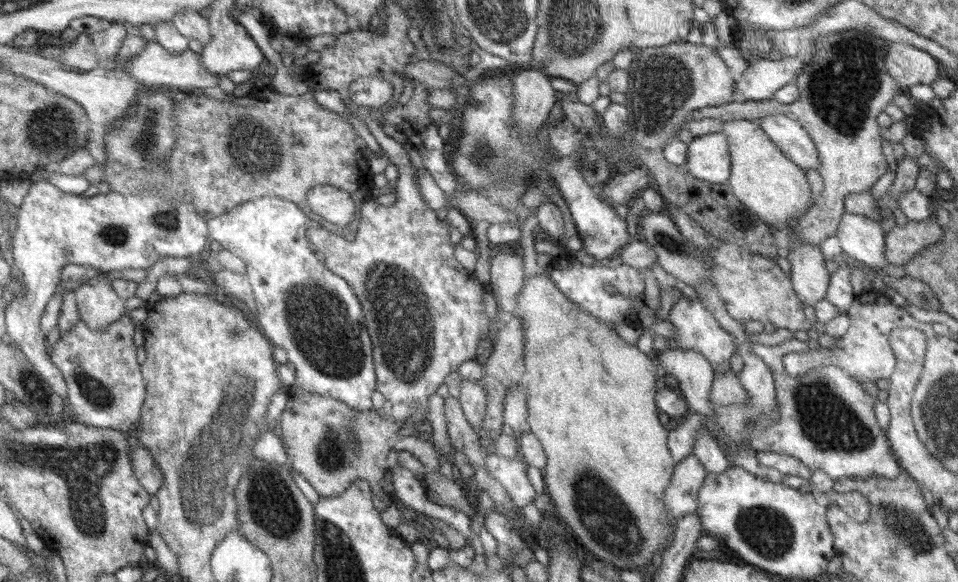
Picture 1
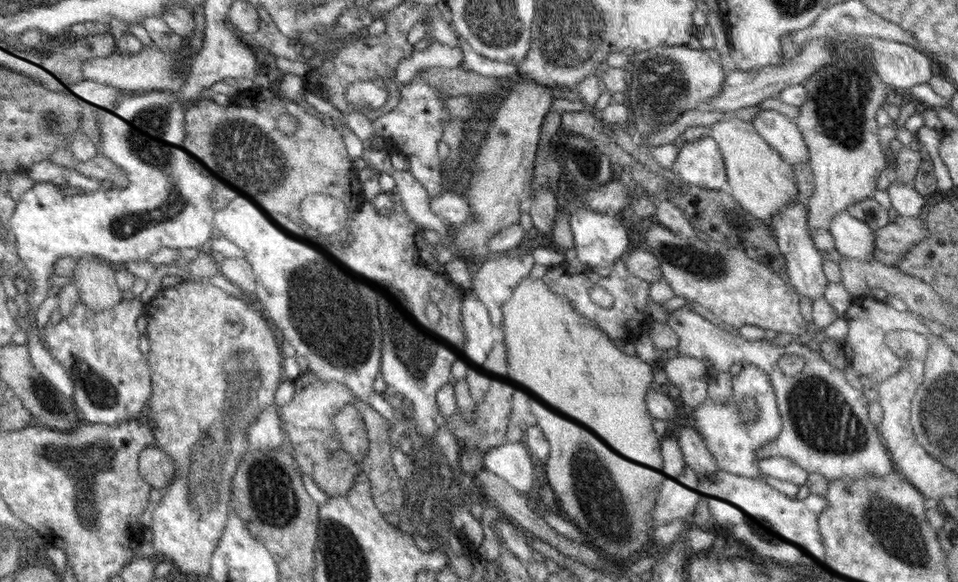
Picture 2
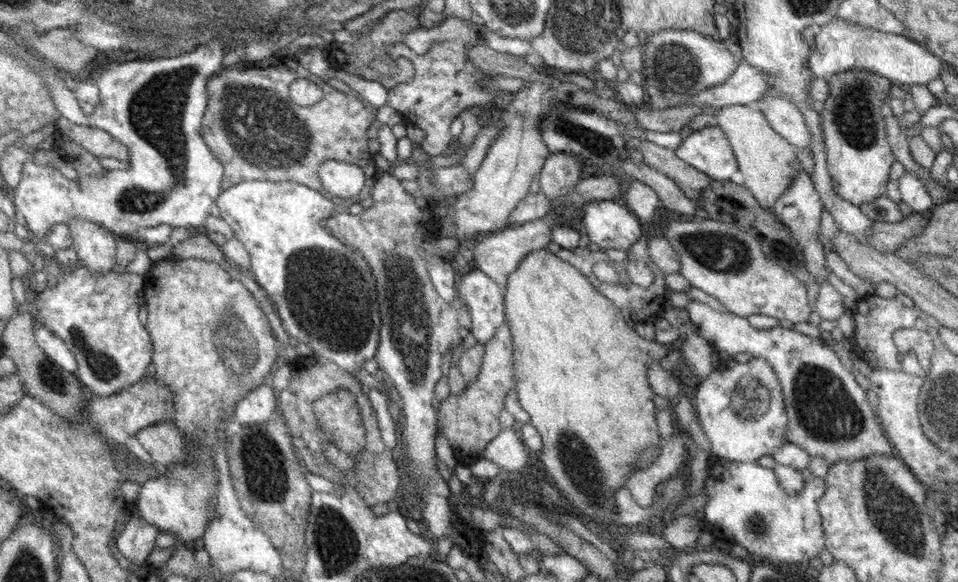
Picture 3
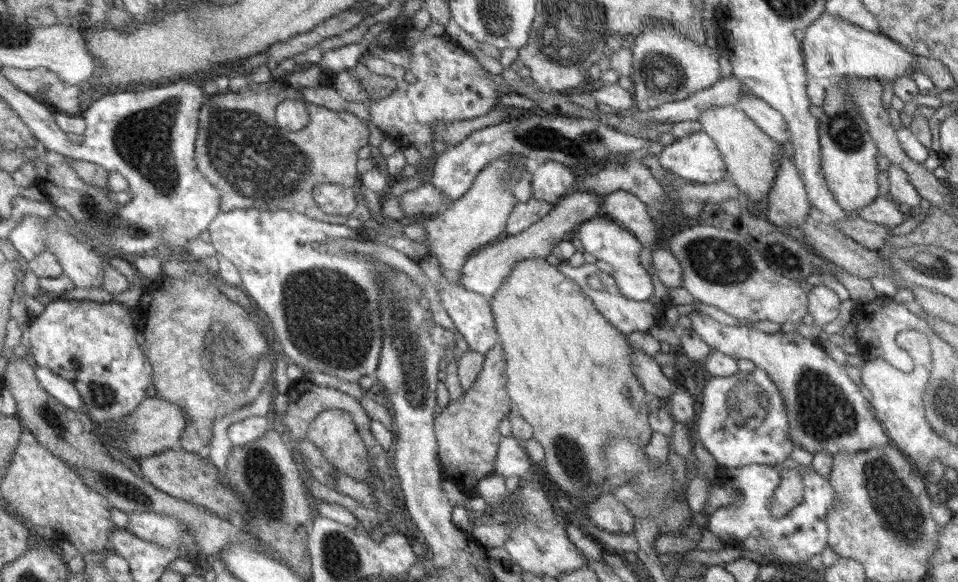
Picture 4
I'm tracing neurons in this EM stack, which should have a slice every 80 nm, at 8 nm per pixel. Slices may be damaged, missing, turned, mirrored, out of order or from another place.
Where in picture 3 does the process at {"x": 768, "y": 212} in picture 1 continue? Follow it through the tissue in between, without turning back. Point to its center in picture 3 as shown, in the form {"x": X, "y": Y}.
{"x": 770, "y": 164}

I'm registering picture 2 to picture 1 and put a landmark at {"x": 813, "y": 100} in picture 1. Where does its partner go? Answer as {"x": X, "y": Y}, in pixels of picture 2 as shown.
{"x": 811, "y": 102}

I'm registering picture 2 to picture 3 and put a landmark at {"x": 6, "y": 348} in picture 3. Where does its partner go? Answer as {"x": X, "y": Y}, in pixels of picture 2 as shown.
{"x": 6, "y": 379}

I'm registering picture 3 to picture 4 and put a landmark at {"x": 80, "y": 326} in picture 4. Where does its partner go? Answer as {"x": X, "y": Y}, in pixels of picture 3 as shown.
{"x": 84, "y": 295}

